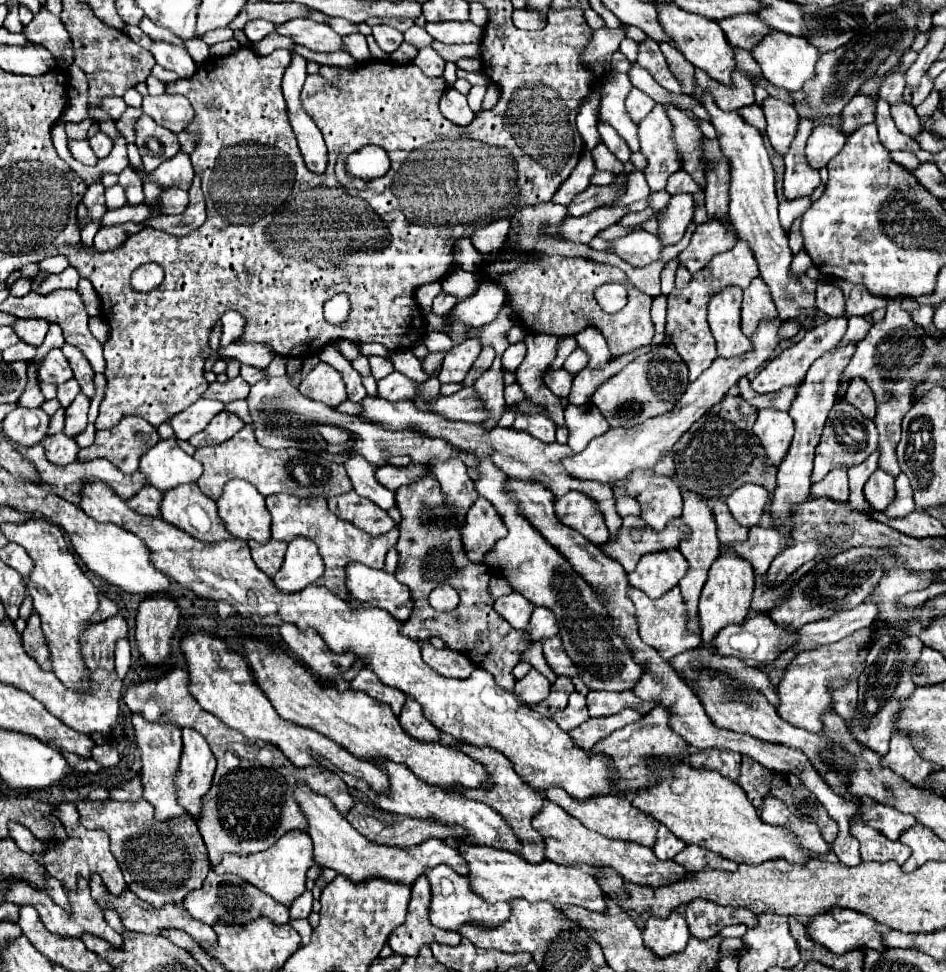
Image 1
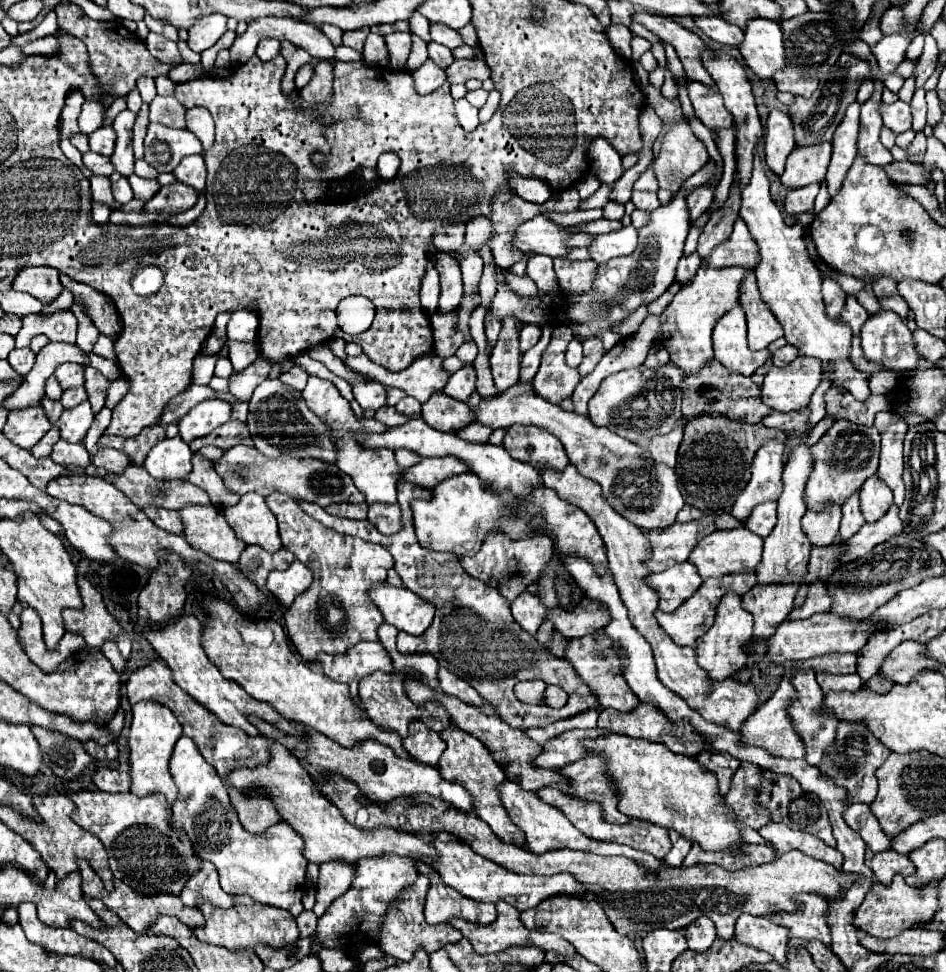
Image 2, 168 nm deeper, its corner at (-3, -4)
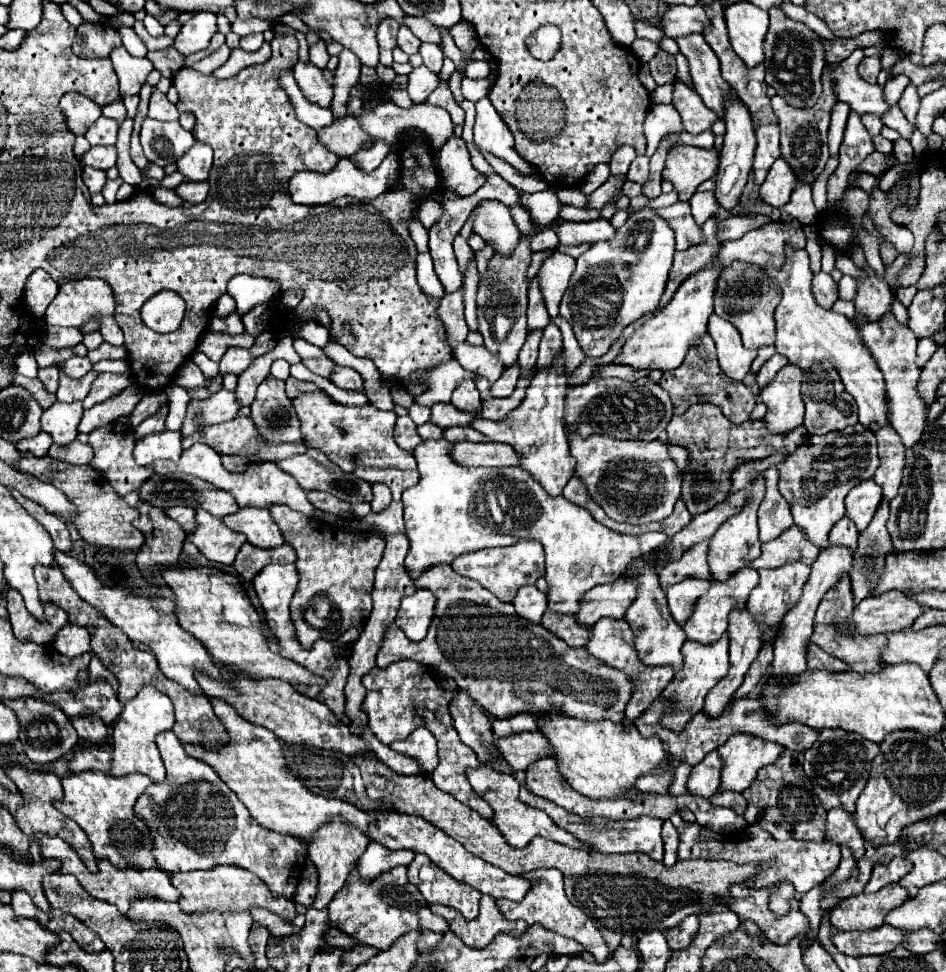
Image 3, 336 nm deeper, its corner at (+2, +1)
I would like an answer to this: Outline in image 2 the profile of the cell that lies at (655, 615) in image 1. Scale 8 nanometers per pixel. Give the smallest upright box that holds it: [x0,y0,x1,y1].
[655,574,757,648]

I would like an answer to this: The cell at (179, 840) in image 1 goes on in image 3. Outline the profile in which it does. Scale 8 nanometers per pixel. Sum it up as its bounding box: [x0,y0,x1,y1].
[54,773,158,869]

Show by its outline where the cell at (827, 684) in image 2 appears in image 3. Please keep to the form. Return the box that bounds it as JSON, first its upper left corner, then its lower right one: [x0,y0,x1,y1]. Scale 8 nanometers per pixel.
[806,643,850,673]

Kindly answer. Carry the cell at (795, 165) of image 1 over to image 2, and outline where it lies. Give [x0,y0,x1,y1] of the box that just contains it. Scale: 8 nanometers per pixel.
[785,184,819,216]

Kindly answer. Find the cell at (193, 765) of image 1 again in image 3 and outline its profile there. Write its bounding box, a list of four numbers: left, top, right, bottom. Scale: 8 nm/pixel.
[136,731,306,899]

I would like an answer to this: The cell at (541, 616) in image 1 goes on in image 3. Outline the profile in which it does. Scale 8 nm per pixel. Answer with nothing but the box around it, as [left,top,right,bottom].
[574,579,636,627]

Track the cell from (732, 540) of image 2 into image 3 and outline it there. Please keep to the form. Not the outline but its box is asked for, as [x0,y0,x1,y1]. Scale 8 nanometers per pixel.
[658,539,710,585]

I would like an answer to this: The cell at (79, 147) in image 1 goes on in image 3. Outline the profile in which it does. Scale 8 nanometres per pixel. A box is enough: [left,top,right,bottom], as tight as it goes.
[80,147,116,171]

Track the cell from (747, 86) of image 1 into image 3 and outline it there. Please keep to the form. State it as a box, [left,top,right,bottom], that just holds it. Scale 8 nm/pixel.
[672,79,720,133]

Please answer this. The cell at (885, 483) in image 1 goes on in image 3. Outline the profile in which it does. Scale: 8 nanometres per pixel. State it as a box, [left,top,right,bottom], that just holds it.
[846,479,882,531]

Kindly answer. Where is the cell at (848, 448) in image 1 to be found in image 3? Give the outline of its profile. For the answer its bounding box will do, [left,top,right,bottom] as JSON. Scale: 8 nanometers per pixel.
[778,427,878,549]

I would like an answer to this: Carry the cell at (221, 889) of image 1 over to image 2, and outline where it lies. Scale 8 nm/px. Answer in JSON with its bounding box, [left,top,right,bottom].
[181,862,233,908]

